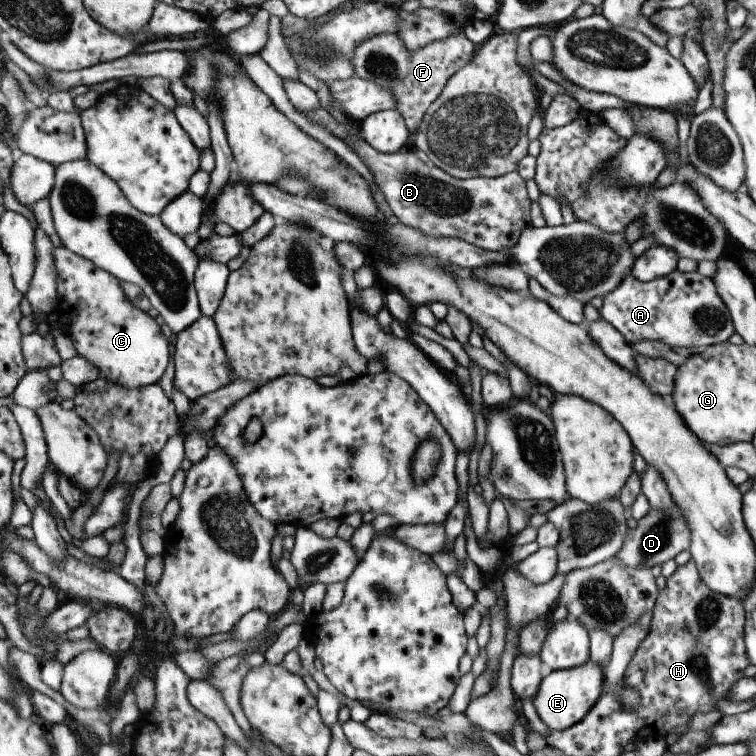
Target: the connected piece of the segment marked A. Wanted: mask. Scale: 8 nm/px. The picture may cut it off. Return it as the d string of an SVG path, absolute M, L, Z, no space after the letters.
M677 269L667 276L641 282L632 274L623 278L619 288L604 297L604 304L599 309L600 316L605 318L621 331L629 343L639 340L662 342L675 348L697 348L701 350L714 344L723 344L734 333L728 308L721 302L715 292L715 286L709 277L699 275L696 271L683 273Z

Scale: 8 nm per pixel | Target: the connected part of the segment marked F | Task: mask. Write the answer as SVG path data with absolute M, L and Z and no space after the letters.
M464 29L457 36L431 42L415 52L407 50L405 42L399 35L379 34L367 42L361 42L355 48L355 56L351 58L351 62L355 66L355 73L361 78L376 82L381 88L395 94L396 109L403 118L407 118L407 130L414 137L431 105L441 96L454 74L475 58L478 47L473 40L467 38Z

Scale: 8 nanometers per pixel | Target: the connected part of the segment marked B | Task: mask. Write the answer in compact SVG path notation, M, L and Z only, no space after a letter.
M323 106L303 112L303 116L315 124L325 126L333 132L333 136L337 136L337 140L341 138L347 146L351 146L375 176L377 186L385 194L395 216L405 226L421 230L429 238L458 238L485 250L499 252L517 246L523 232L532 226L531 196L527 182L517 171L496 179L458 179L432 163L423 163L417 158L413 147L403 148L393 154L375 150L360 136L360 130L355 125L345 128Z

